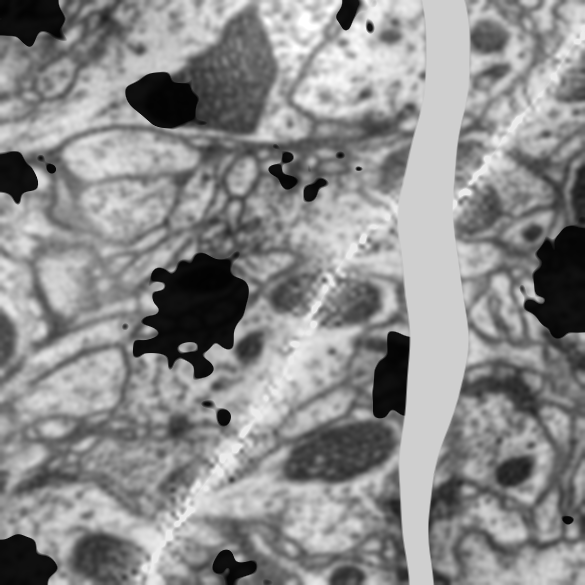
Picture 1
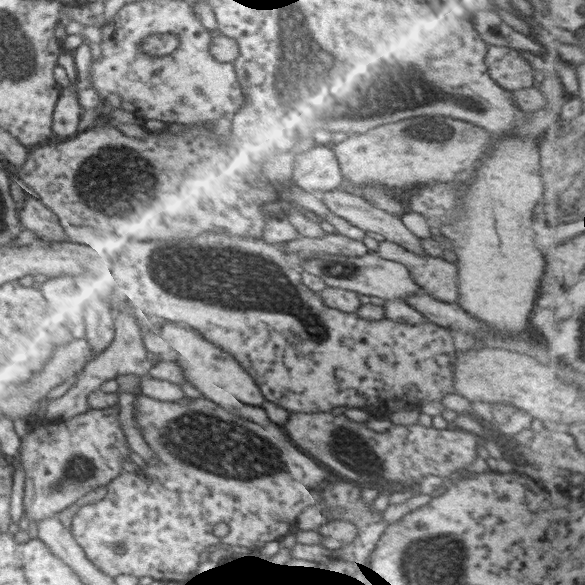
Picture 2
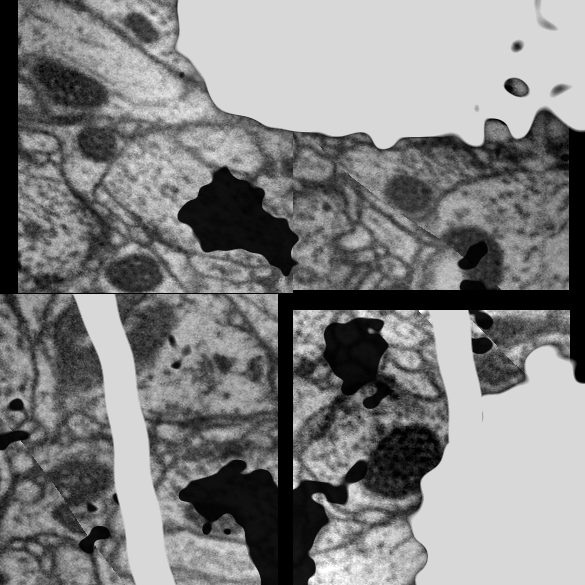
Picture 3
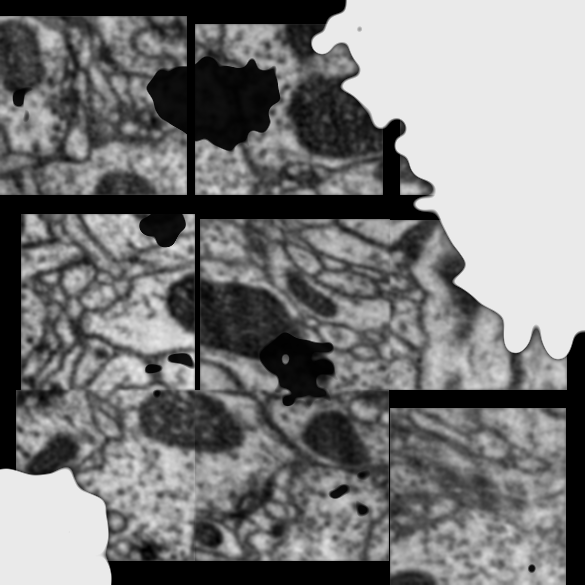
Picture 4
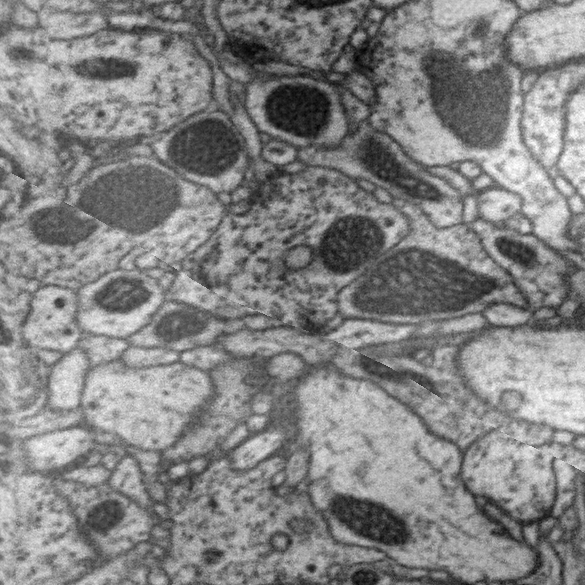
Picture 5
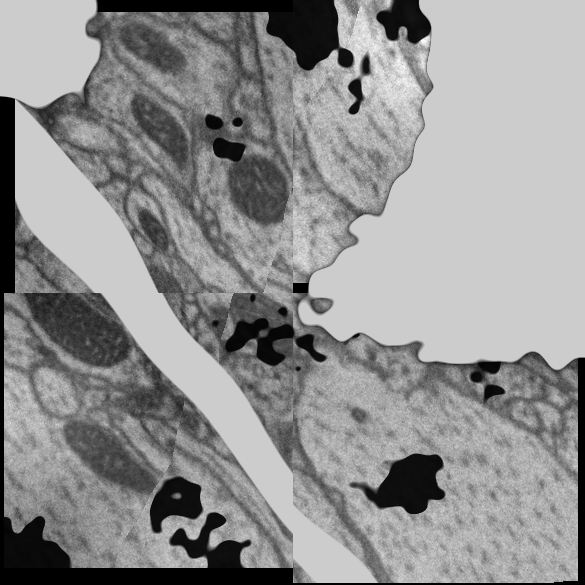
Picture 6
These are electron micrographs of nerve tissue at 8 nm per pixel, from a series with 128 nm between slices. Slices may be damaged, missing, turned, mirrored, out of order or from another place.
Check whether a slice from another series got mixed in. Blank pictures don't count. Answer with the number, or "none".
6

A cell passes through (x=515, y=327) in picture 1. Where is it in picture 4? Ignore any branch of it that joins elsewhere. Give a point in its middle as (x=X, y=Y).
(x=98, y=352)

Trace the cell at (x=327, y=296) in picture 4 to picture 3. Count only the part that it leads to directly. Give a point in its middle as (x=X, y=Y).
(x=138, y=282)

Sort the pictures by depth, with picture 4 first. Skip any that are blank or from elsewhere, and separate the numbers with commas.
4, 2, 1, 3, 5

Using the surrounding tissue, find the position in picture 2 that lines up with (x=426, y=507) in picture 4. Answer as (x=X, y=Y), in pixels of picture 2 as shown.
(x=445, y=473)

